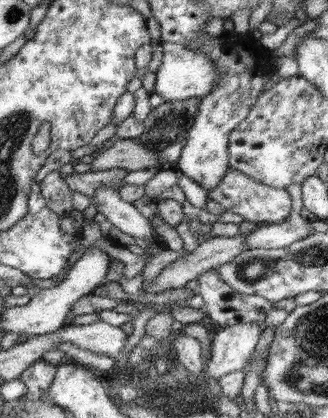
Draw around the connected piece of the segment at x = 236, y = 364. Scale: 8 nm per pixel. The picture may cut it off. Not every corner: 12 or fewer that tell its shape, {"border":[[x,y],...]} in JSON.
{"border":[[225,326],[211,335],[204,378],[243,371],[265,328]]}

